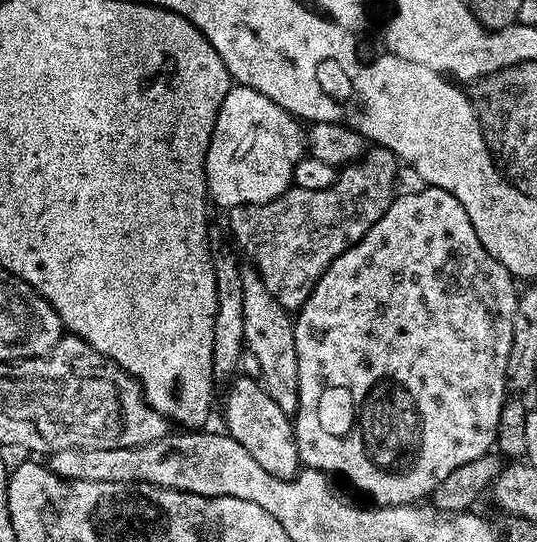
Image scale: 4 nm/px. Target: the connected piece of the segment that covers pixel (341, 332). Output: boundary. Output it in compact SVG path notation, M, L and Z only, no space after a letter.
M421 187L415 193L406 193L395 196L391 201L388 211L384 211L384 215L380 215L380 219L368 232L361 237L355 245L349 245L348 248L341 253L337 259L329 265L324 271L324 275L320 275L320 279L316 283L316 287L312 291L312 295L308 295L308 299L302 304L301 309L297 310L294 317L294 338L296 339L296 359L298 360L298 387L300 391L298 410L292 415L294 422L294 442L298 448L299 462L305 468L318 469L321 473L327 475L335 475L339 473L342 477L347 477L356 488L362 493L368 493L380 505L413 505L421 502L423 499L429 498L434 488L438 484L443 483L444 479L456 469L461 467L469 460L476 460L489 454L496 445L496 427L500 423L500 411L502 405L508 399L508 390L505 383L505 364L508 360L509 347L512 344L512 319L513 312L516 309L519 290L514 290L516 285L515 278L511 277L510 272L500 264L492 254L483 247L480 239L476 235L476 231L472 227L472 223L468 219L468 211L464 211L464 207L453 197L448 191L443 189L435 189L433 187Z

